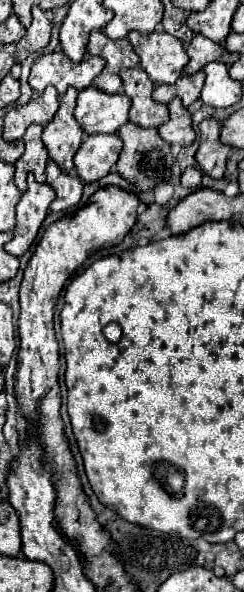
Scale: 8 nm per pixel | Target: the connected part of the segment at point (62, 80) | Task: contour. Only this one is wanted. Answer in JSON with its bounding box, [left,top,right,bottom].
[29,52,105,96]

